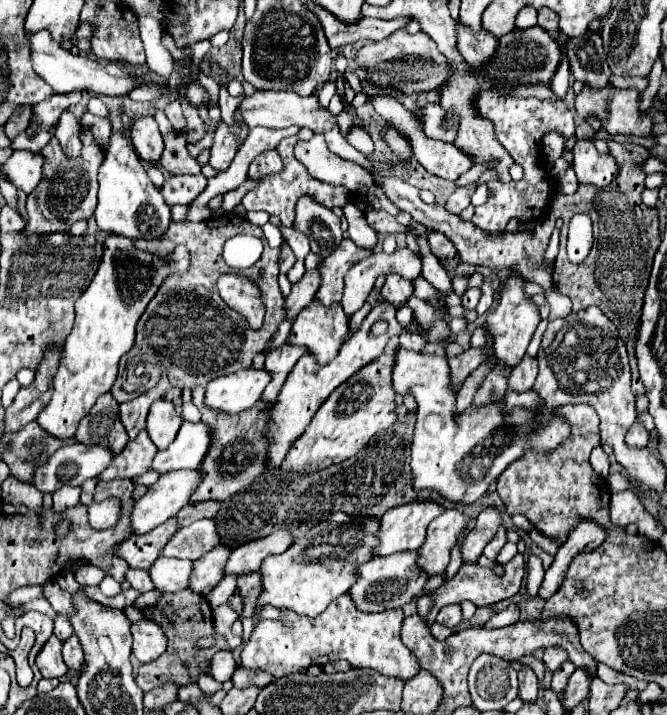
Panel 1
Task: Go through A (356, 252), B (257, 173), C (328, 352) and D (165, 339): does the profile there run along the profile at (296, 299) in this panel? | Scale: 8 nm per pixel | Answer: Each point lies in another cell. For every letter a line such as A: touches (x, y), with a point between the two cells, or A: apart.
A: touches (320, 283)
B: apart
C: touches (304, 307)
D: touches (284, 306)

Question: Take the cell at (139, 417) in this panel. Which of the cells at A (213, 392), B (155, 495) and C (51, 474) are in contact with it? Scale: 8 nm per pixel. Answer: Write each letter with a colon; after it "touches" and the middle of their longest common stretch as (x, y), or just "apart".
A: apart
B: apart
C: apart

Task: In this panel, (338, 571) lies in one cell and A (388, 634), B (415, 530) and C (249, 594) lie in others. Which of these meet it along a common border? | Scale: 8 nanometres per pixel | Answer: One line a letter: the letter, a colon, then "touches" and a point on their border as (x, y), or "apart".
A: touches (316, 615)
B: touches (376, 537)
C: touches (260, 587)

